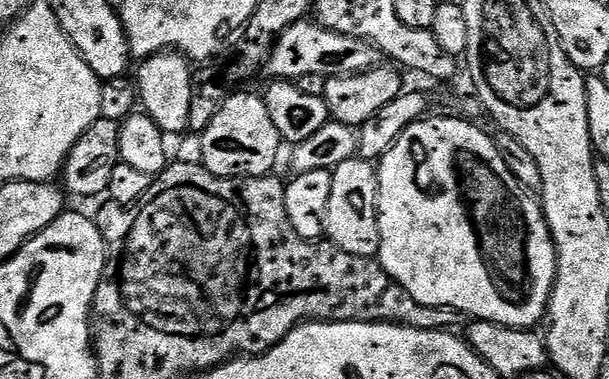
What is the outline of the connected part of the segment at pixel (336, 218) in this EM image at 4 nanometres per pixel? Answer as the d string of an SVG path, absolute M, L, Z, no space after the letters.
M358 155L333 169L330 203L324 216L327 240L350 255L376 257L380 251L380 212L376 210L379 190L377 166Z

